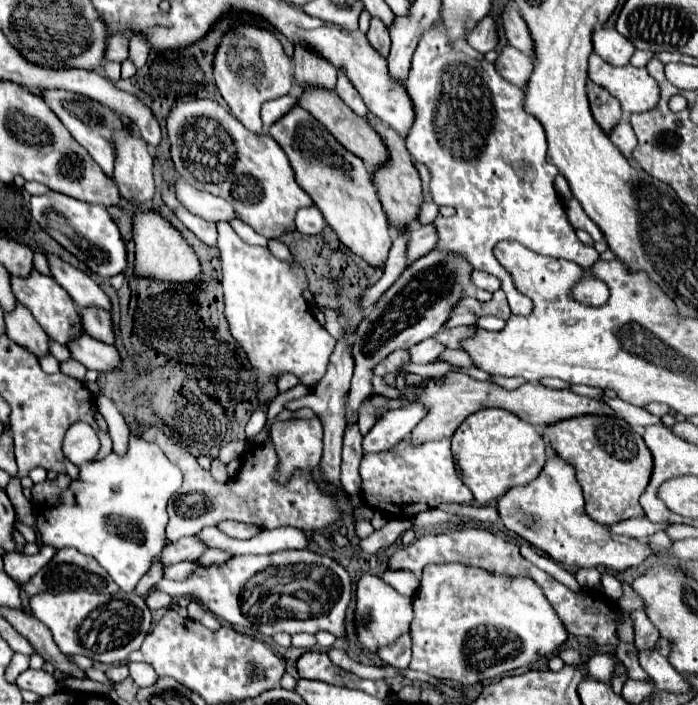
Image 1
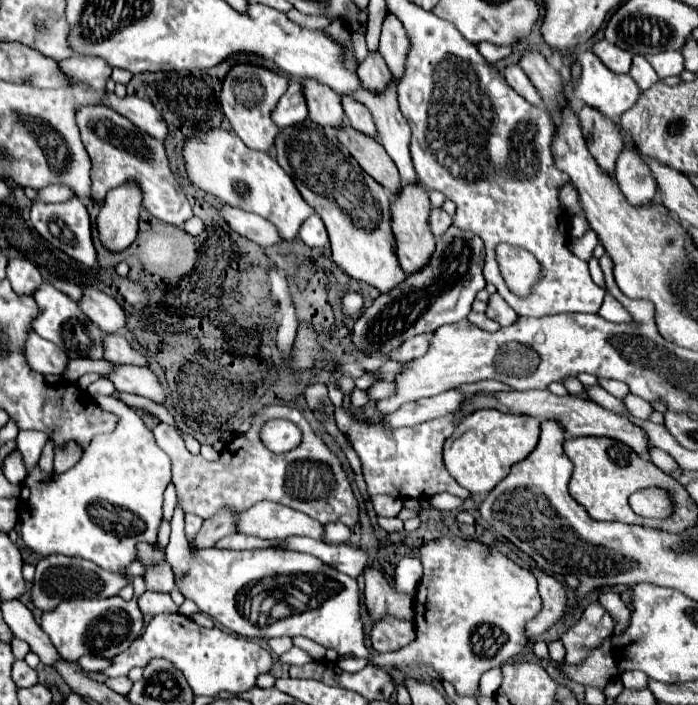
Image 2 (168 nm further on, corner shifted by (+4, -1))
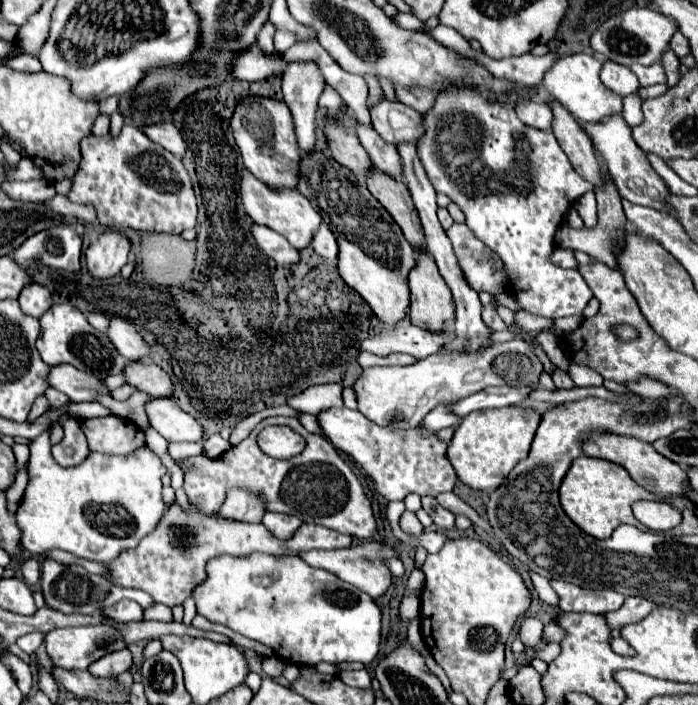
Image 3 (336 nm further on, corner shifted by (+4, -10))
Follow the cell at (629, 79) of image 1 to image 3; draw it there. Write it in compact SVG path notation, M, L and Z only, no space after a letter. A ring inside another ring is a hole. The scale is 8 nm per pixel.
M592 54L564 56L544 74L542 86L554 100L558 100L568 112L572 112L576 120L600 122L606 116L622 112L622 98L600 82L600 70L602 70L602 62Z

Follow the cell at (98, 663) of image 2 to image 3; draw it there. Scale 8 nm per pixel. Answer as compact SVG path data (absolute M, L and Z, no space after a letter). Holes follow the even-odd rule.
M124 648L120 652L106 654L102 660L96 660L88 670L94 676L118 676L130 670L130 666L132 666L132 656L130 656L130 650Z

